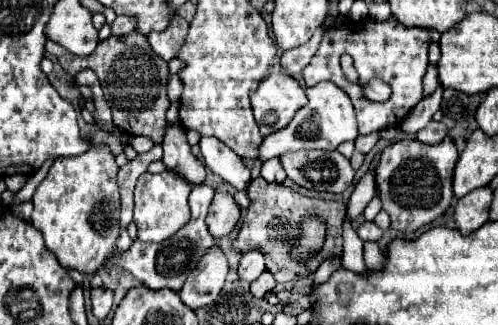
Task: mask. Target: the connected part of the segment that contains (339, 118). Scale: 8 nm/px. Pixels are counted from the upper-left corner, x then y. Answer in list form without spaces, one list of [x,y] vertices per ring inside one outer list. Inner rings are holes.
[[[320,82],[312,88],[306,88],[308,96],[308,106],[296,112],[294,120],[280,132],[274,132],[264,138],[260,146],[260,160],[268,160],[274,156],[280,156],[282,152],[288,150],[336,150],[338,144],[346,140],[356,140],[358,130],[356,130],[356,116],[354,116],[354,106],[350,98],[332,82]]]

